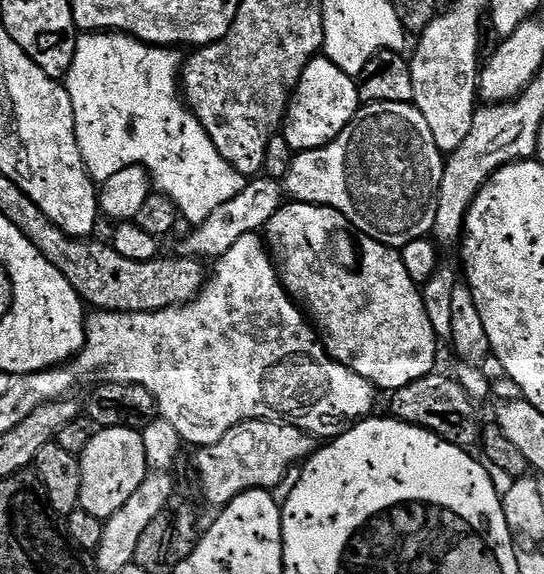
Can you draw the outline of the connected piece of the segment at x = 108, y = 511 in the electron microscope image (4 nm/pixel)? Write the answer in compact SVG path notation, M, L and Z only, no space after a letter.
M126 425L102 427L80 454L79 506L89 515L105 523L128 499L132 499L136 487L144 483L148 470L144 459L144 441L141 432Z

